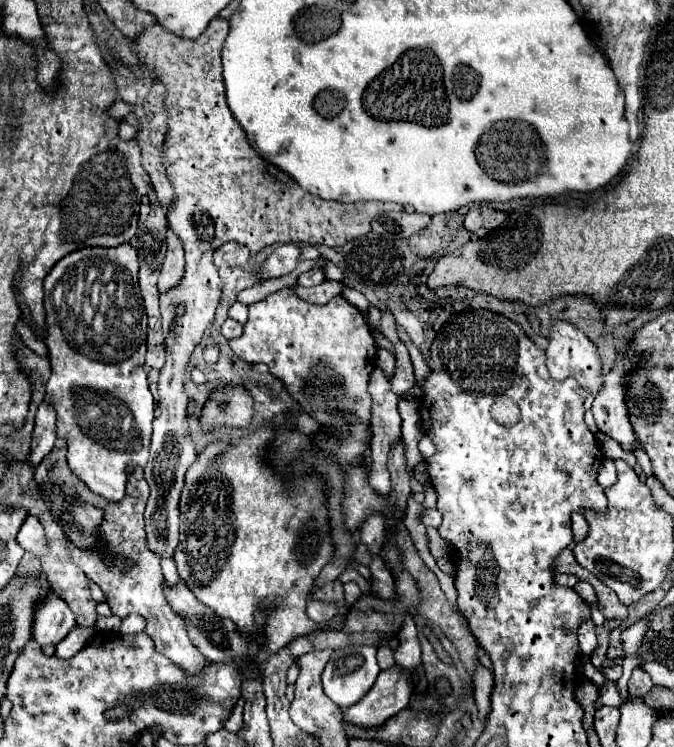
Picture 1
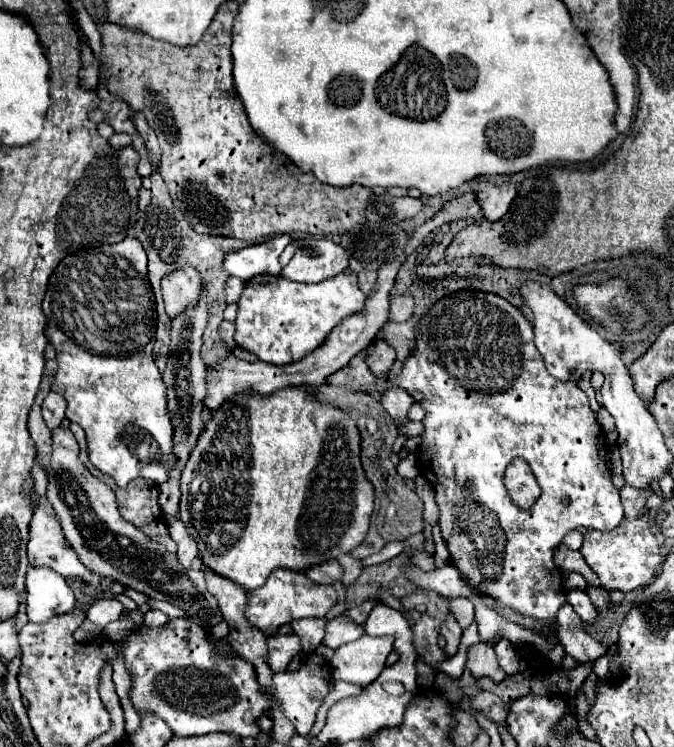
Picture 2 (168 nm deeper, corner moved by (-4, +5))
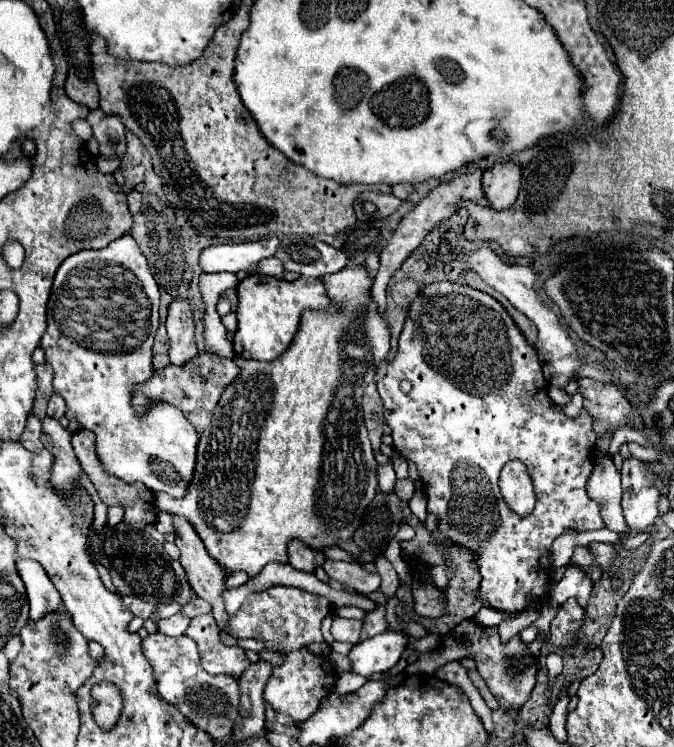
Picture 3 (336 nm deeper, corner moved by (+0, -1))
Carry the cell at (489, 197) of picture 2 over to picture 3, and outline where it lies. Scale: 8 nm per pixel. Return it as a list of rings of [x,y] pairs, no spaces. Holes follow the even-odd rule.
[[[496,163],[482,177],[484,193],[492,207],[506,209],[510,207],[520,191],[522,167],[518,163]]]

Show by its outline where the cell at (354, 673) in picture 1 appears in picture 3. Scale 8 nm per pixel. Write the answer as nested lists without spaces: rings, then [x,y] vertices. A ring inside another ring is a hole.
[[[386,629],[384,633],[370,637],[366,641],[360,641],[348,655],[352,659],[354,673],[372,677],[392,669],[400,661],[408,643],[410,637],[404,631],[392,629]]]

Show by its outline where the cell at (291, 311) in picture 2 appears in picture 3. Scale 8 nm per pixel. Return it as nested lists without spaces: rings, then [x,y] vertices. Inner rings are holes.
[[[250,275],[238,283],[240,305],[236,309],[238,331],[234,335],[234,351],[244,359],[272,361],[280,357],[292,343],[300,325],[300,315],[304,309],[326,309],[330,305],[324,283],[320,279],[300,277],[292,283],[276,277]]]

